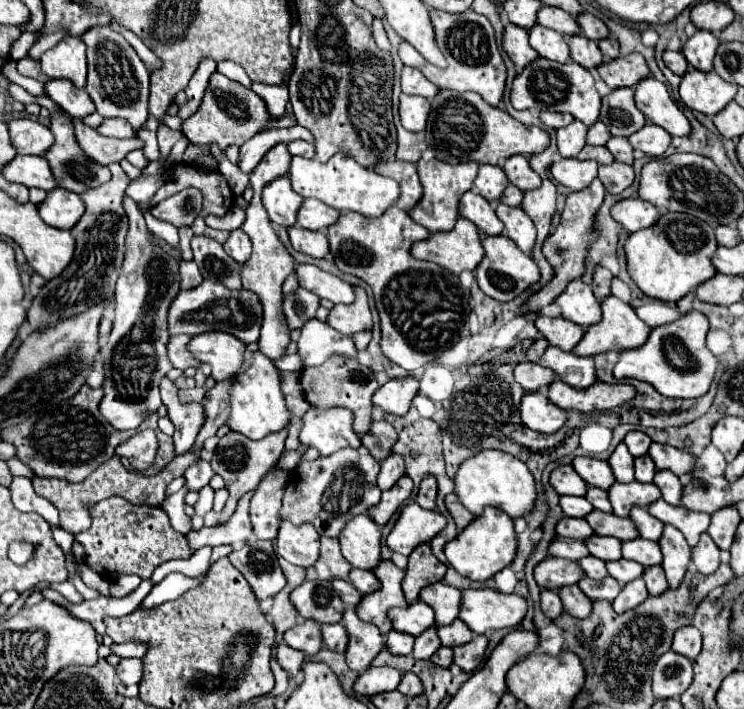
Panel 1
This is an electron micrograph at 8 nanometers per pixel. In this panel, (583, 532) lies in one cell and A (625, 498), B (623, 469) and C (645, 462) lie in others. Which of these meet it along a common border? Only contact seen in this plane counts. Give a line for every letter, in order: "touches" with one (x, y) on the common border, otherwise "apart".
A: apart
B: apart
C: apart

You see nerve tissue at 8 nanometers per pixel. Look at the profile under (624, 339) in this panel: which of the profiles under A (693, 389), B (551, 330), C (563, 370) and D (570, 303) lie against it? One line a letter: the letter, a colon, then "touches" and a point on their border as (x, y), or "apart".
A: touches (640, 344)
B: touches (578, 340)
C: touches (581, 355)
D: touches (600, 316)

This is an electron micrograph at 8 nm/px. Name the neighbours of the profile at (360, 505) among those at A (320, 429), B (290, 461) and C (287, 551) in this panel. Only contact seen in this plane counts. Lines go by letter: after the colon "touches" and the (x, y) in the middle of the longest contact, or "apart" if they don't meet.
A: touches (341, 448)
B: touches (296, 466)
C: touches (303, 522)

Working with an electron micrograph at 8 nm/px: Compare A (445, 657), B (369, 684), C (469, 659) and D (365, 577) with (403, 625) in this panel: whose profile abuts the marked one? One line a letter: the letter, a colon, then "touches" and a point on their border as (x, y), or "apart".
A: apart
B: apart
C: apart
D: apart

